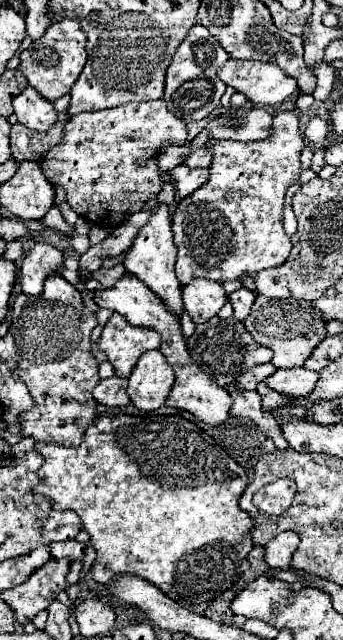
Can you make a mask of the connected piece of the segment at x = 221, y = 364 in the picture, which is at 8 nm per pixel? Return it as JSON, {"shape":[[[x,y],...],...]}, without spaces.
{"shape":[[[212,317],[208,323],[202,323],[196,327],[194,335],[188,339],[188,351],[192,361],[206,371],[208,375],[212,375],[216,379],[216,383],[220,383],[220,387],[226,387],[228,383],[234,383],[234,379],[238,379],[242,373],[250,371],[252,367],[260,365],[260,363],[270,363],[274,353],[268,347],[258,345],[252,335],[246,331],[242,321],[236,319],[220,319],[220,317]]]}

